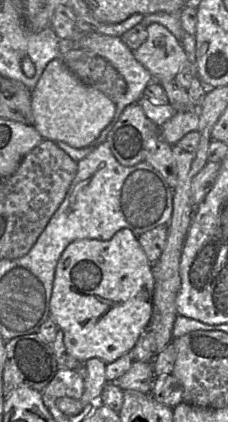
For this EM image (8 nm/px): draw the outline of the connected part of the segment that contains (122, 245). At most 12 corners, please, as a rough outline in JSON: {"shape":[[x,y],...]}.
{"shape":[[130,229],[80,239],[55,271],[67,351],[106,365],[150,321],[152,264]]}

